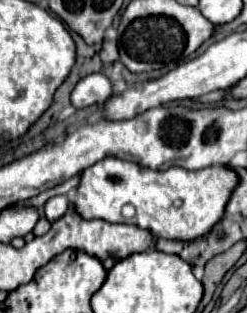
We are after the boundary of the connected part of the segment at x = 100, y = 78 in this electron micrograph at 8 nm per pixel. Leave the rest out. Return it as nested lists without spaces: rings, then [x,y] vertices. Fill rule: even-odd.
[[[90,74],[82,78],[72,92],[74,108],[88,108],[94,104],[104,104],[112,96],[112,84],[104,74]]]

